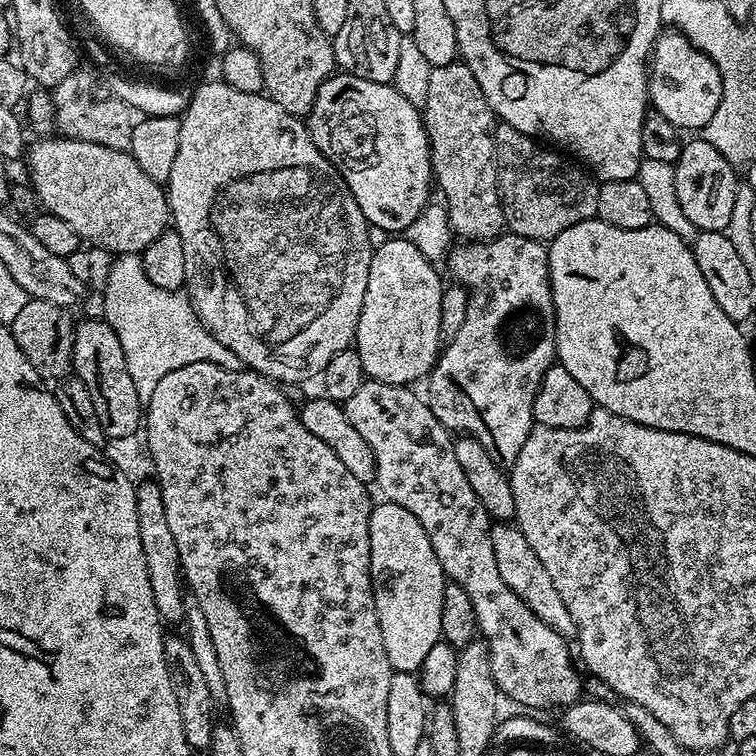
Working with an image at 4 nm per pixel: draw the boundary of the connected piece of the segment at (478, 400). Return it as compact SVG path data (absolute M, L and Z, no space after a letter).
M501 234L492 240L457 243L446 257L447 264L449 270L456 275L455 283L465 289L468 294L466 322L462 322L462 330L458 330L458 334L454 334L454 338L443 345L440 355L436 357L436 365L426 377L426 385L428 384L426 399L430 410L434 410L434 418L438 418L438 422L442 422L444 428L453 434L473 436L478 442L482 442L482 450L486 450L486 454L490 454L494 463L508 470L518 458L522 446L526 446L526 438L533 430L534 394L538 394L538 386L542 382L546 370L556 360L556 307L552 297L552 278L548 269L548 250L541 241Z

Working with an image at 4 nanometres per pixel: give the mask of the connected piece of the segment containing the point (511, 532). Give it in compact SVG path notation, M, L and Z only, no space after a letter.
M496 522L491 525L490 535L494 546L494 562L498 566L498 574L502 574L502 582L506 582L506 586L510 586L510 590L514 590L514 594L518 594L518 598L522 598L522 602L526 602L526 606L530 606L530 610L538 614L542 622L546 622L546 626L558 630L558 634L566 638L575 637L574 618L570 618L566 602L562 602L554 582L550 582L550 574L546 566L542 566L538 554L530 550L530 542L526 542L522 530L512 522Z

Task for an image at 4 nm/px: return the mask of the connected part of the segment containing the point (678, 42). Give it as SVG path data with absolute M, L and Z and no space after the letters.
M668 28L661 31L653 44L649 69L649 99L653 109L680 131L698 132L714 118L721 98L722 78L717 64L677 30Z

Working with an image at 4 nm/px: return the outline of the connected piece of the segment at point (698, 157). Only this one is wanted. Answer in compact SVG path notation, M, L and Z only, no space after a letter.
M694 136L681 145L675 170L675 186L678 202L686 218L694 223L697 231L725 231L733 214L734 202L740 189L736 176L737 169L717 148L702 136Z

